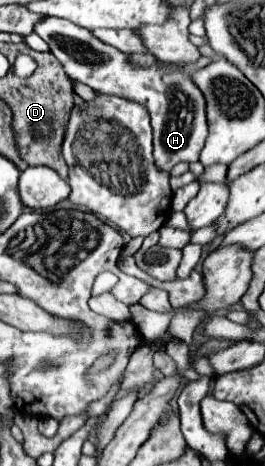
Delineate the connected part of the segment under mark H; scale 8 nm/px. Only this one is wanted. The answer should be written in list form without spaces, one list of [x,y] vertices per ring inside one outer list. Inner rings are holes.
[[[43,17],[39,25],[33,29],[45,43],[49,43],[51,53],[63,65],[65,73],[73,81],[81,81],[95,91],[113,93],[119,97],[127,97],[143,103],[151,113],[153,127],[153,159],[155,165],[169,173],[177,163],[193,163],[199,161],[199,153],[205,145],[207,137],[207,121],[205,121],[205,99],[201,91],[193,85],[191,73],[193,67],[173,71],[167,65],[159,63],[151,69],[135,69],[127,63],[127,57],[101,41],[97,41],[91,31],[77,27],[75,23],[59,17]]]

